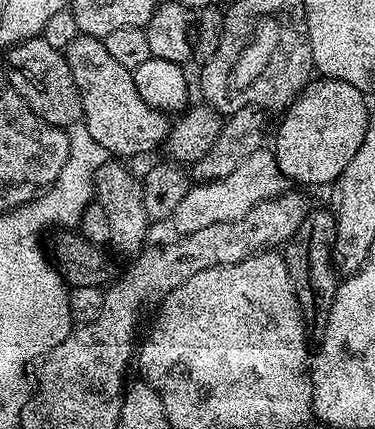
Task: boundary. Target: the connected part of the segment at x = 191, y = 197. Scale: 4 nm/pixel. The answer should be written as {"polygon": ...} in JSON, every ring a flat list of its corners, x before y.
{"polygon":[[267,148,255,151,226,179,202,182,189,187,185,198,174,210,170,224,177,235,188,235,217,222,241,220,258,202,272,200,287,187,287,179,277,165,275,153]]}

